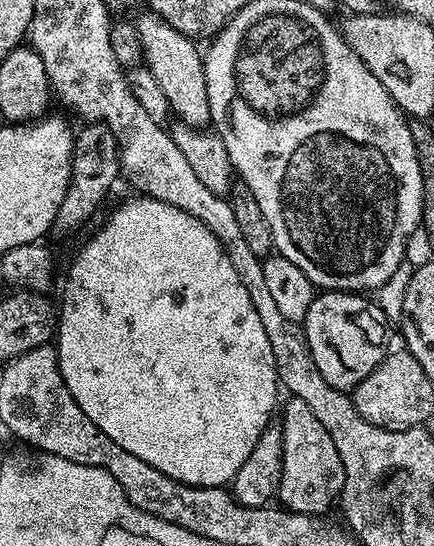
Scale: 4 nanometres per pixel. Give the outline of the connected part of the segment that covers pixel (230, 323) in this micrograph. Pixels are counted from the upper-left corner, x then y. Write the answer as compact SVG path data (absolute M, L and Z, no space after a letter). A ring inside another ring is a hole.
M136 196L140 197L122 202L109 215L108 222L81 247L80 254L73 259L72 266L68 269L68 278L64 281L64 298L58 301L58 324L54 334L58 367L70 395L74 395L78 407L86 411L86 419L90 419L90 423L94 423L98 431L110 435L110 439L114 439L118 447L130 451L130 455L138 455L142 463L150 463L150 467L162 471L162 475L168 475L170 479L181 481L184 485L218 489L231 483L238 467L242 467L242 463L246 463L250 456L250 451L254 451L258 435L262 435L277 412L278 378L274 351L270 351L270 339L266 339L262 319L258 319L258 311L254 311L254 303L246 287L242 287L242 279L238 279L238 271L234 271L230 255L226 255L222 243L218 243L210 227L194 219L194 215L160 201L157 197Z

